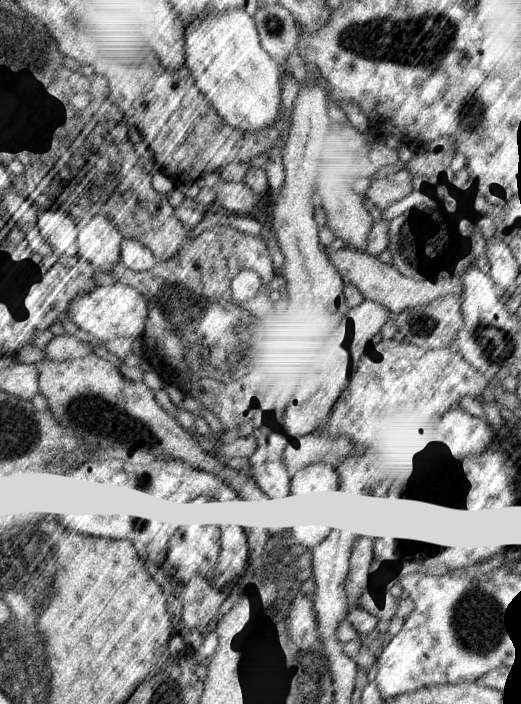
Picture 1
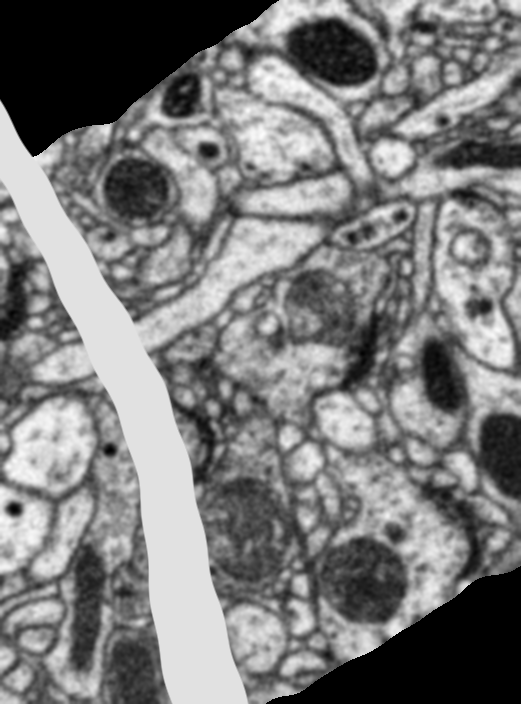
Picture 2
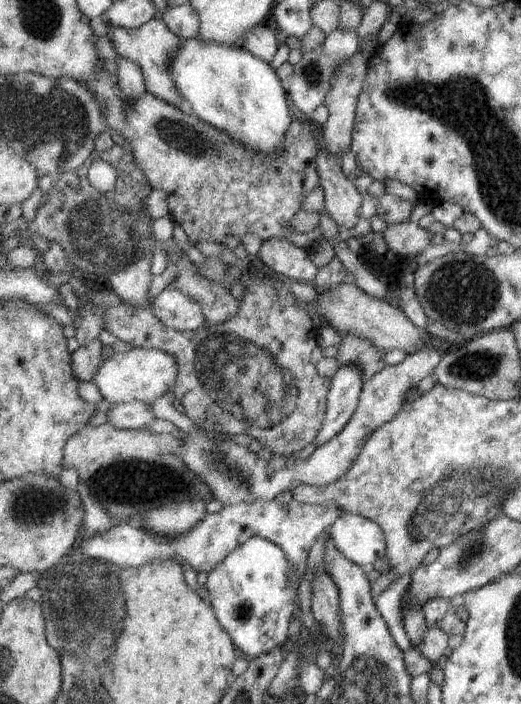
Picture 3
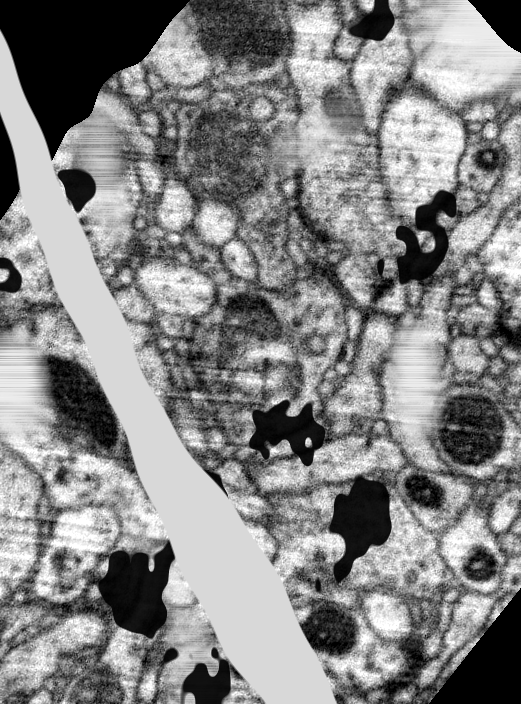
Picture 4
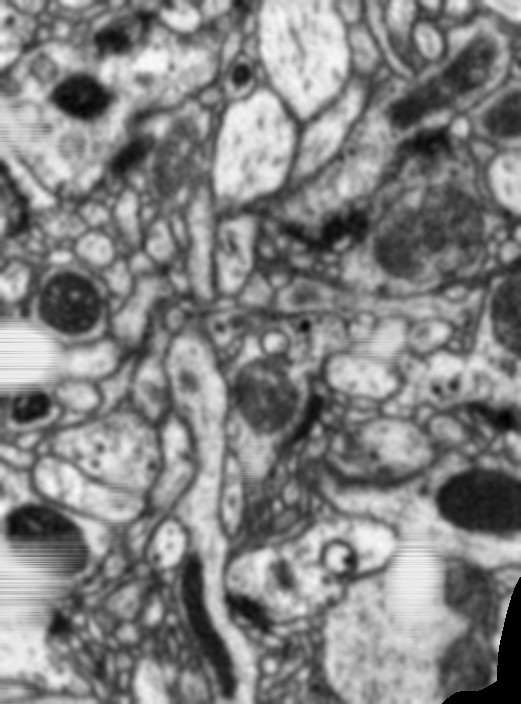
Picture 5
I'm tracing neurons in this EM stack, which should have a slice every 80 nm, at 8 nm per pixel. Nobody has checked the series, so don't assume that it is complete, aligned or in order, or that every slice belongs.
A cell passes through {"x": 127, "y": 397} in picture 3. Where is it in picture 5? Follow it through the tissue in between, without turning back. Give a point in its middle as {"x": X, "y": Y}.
{"x": 357, "y": 376}

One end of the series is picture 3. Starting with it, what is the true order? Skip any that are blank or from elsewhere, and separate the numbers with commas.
3, 4, 1, 2, 5

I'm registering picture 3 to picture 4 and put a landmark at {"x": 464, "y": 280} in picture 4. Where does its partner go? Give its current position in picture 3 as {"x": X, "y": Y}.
{"x": 363, "y": 190}

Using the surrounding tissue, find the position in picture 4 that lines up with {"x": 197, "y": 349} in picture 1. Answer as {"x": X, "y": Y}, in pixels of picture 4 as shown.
{"x": 240, "y": 366}

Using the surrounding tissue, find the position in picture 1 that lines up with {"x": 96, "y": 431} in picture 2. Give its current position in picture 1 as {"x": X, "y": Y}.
{"x": 232, "y": 130}

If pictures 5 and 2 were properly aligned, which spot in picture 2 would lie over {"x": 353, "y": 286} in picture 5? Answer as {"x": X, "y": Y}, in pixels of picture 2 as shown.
{"x": 254, "y": 445}

